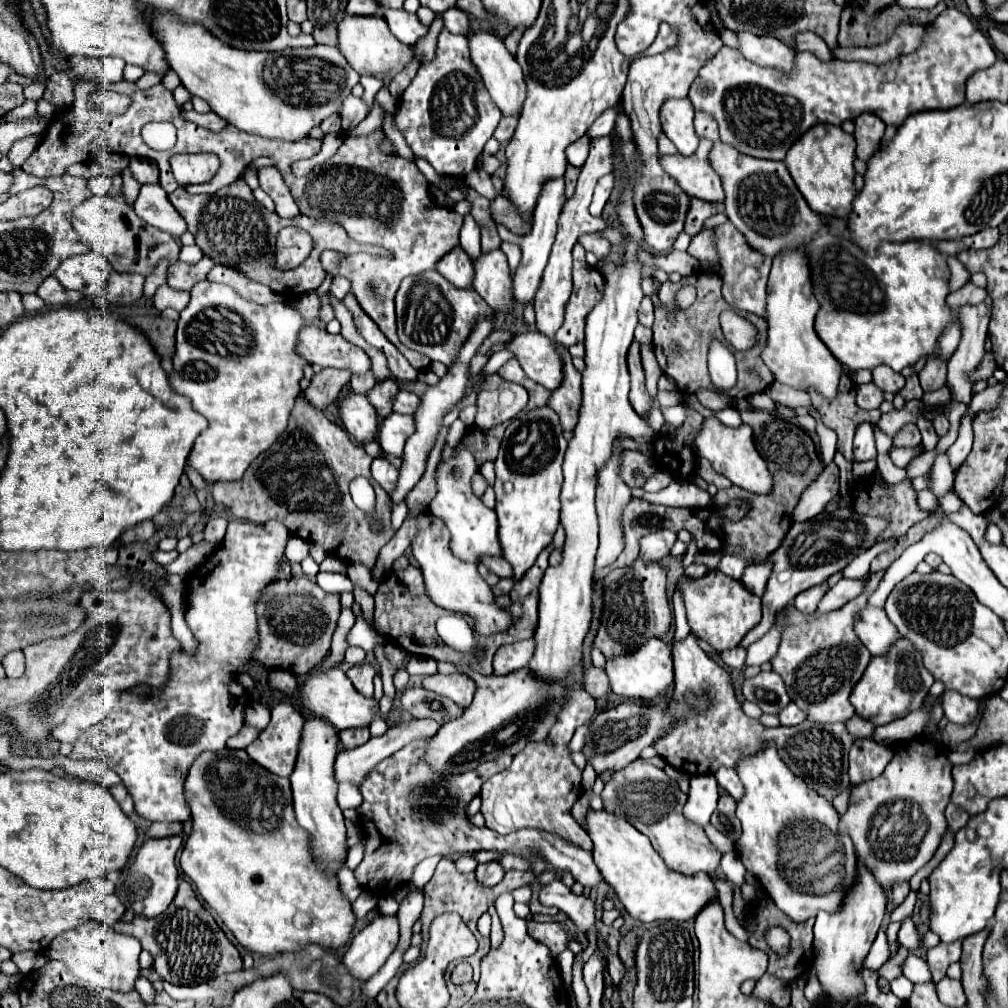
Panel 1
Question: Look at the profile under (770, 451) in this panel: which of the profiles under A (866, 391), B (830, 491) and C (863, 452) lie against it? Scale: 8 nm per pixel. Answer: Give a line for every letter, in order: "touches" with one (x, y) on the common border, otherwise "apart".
A: apart
B: touches (800, 496)
C: apart

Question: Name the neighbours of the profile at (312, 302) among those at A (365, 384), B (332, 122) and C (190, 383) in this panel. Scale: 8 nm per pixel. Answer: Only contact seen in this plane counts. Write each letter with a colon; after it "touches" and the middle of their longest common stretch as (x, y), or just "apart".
A: touches (361, 372)
B: apart
C: touches (299, 331)

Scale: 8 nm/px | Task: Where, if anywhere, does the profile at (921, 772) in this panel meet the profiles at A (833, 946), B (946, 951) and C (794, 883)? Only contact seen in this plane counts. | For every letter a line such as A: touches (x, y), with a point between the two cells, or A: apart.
A: touches (872, 874)
B: apart
C: touches (849, 837)

